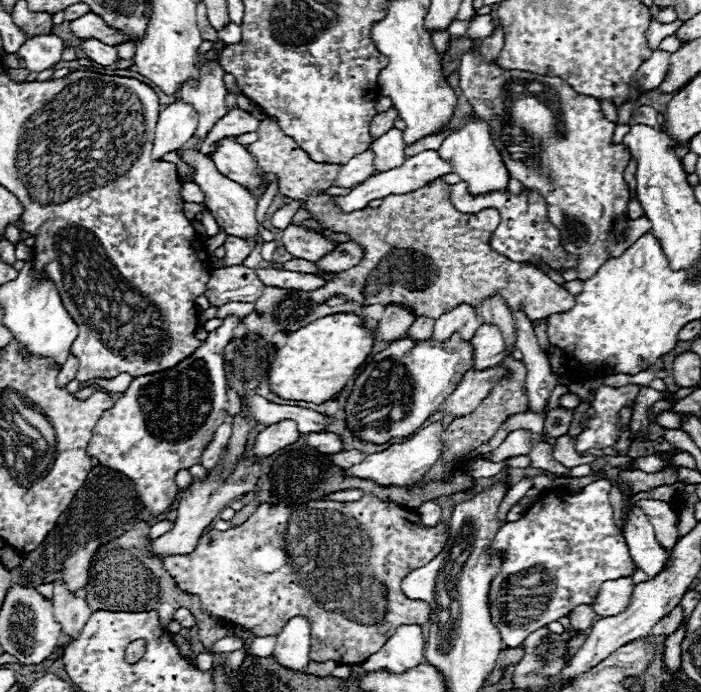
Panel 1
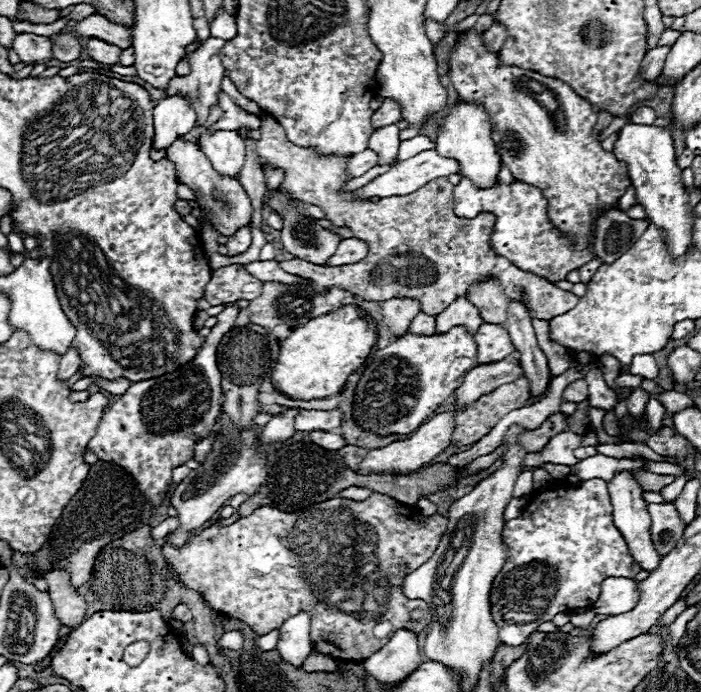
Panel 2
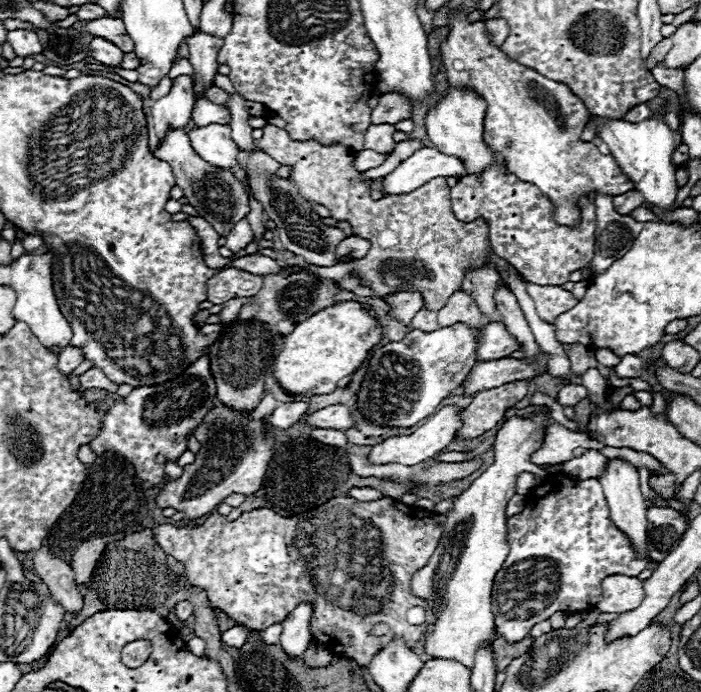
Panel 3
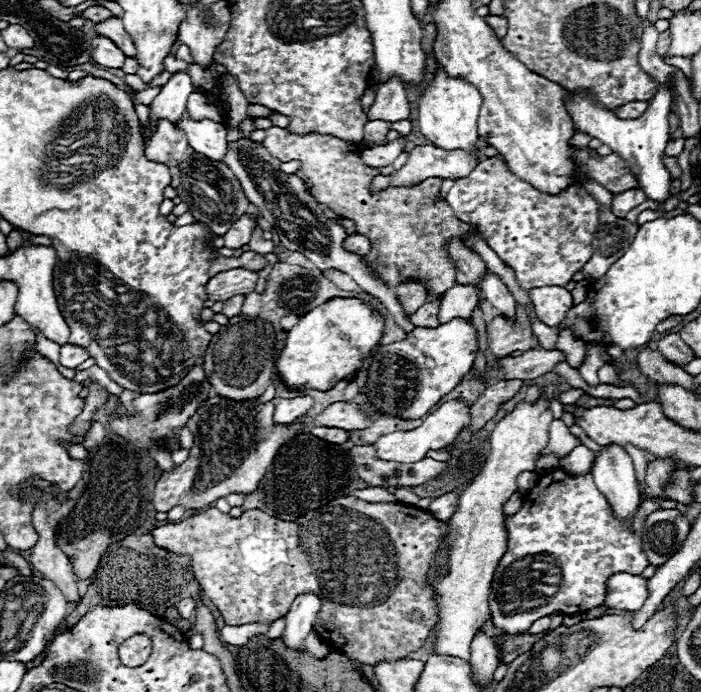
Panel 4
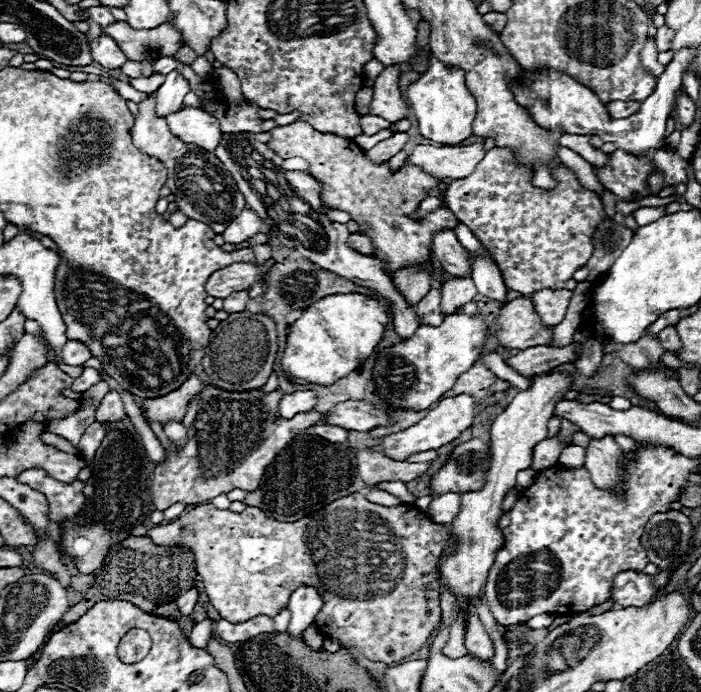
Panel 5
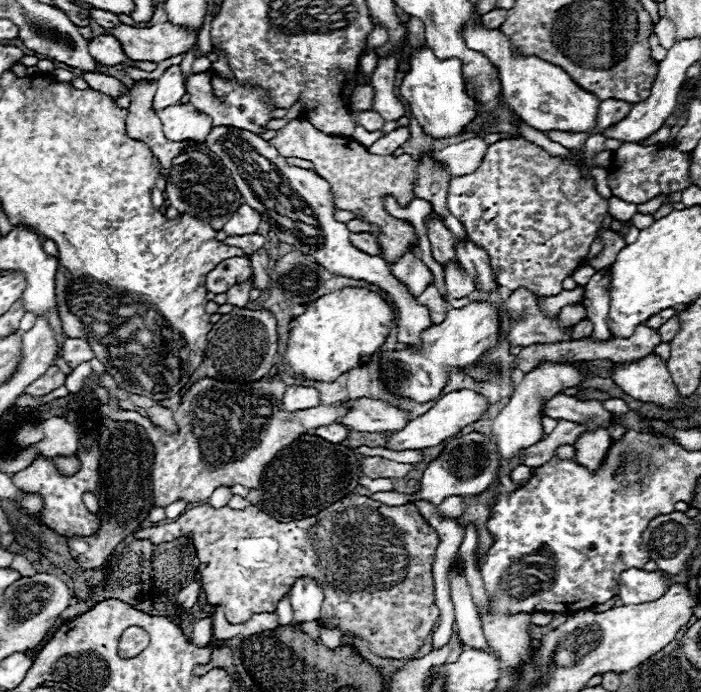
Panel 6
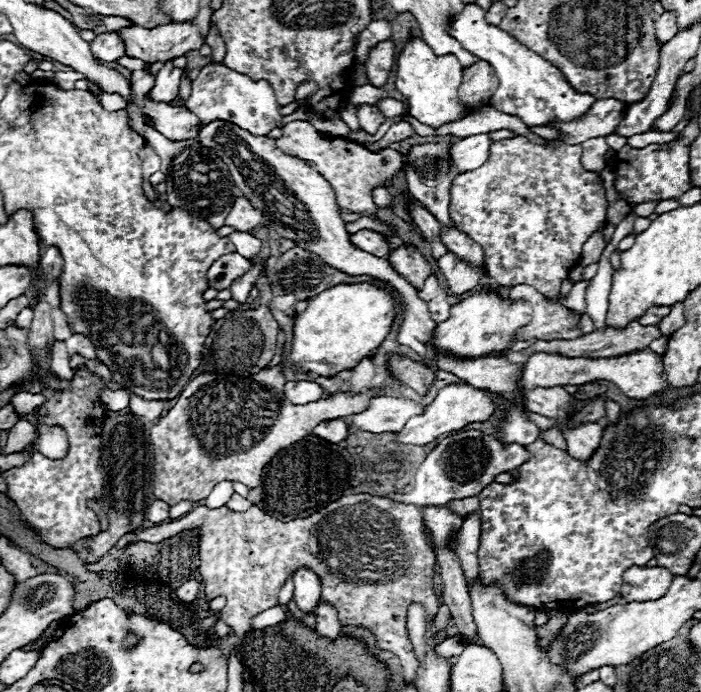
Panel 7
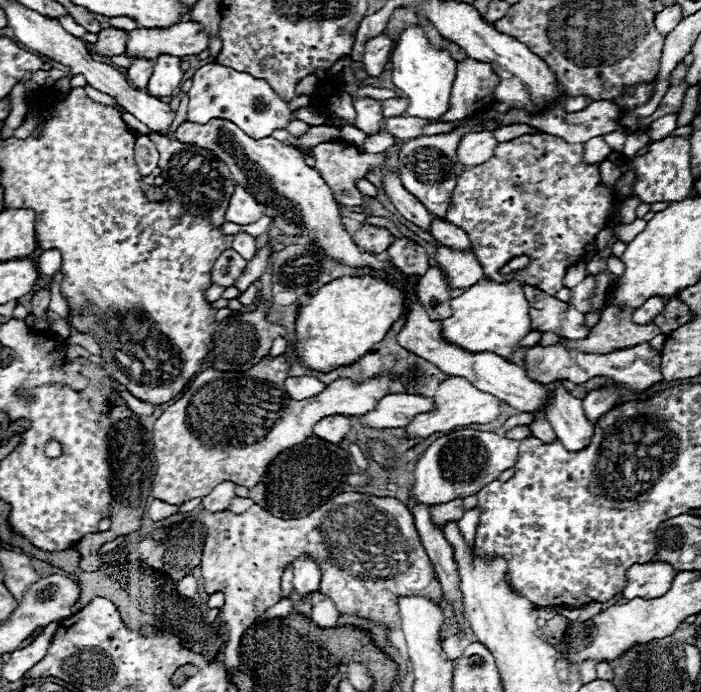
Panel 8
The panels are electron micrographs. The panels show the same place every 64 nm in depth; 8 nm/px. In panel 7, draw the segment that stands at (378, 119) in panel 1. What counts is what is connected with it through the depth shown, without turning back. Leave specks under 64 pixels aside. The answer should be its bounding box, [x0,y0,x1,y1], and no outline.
[366,40,406,118]

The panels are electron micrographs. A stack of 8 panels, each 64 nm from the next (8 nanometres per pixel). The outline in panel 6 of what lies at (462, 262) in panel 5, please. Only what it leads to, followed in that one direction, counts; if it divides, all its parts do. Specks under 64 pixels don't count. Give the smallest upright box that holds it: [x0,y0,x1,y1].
[426,218,458,264]

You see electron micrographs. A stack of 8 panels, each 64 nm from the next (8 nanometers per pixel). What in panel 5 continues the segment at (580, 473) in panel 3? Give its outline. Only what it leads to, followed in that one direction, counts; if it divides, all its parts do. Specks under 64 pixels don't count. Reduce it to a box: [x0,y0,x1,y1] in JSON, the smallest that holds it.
[558,446,586,468]

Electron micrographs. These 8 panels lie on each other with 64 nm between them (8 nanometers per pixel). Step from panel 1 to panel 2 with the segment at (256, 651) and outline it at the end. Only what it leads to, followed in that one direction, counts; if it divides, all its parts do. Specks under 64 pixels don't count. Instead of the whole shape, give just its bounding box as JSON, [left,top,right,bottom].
[256,630,278,652]

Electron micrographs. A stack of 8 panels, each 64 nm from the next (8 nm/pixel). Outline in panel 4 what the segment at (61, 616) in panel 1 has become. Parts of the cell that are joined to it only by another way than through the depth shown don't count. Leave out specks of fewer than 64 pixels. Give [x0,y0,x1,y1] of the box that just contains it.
[30,506,82,604]

